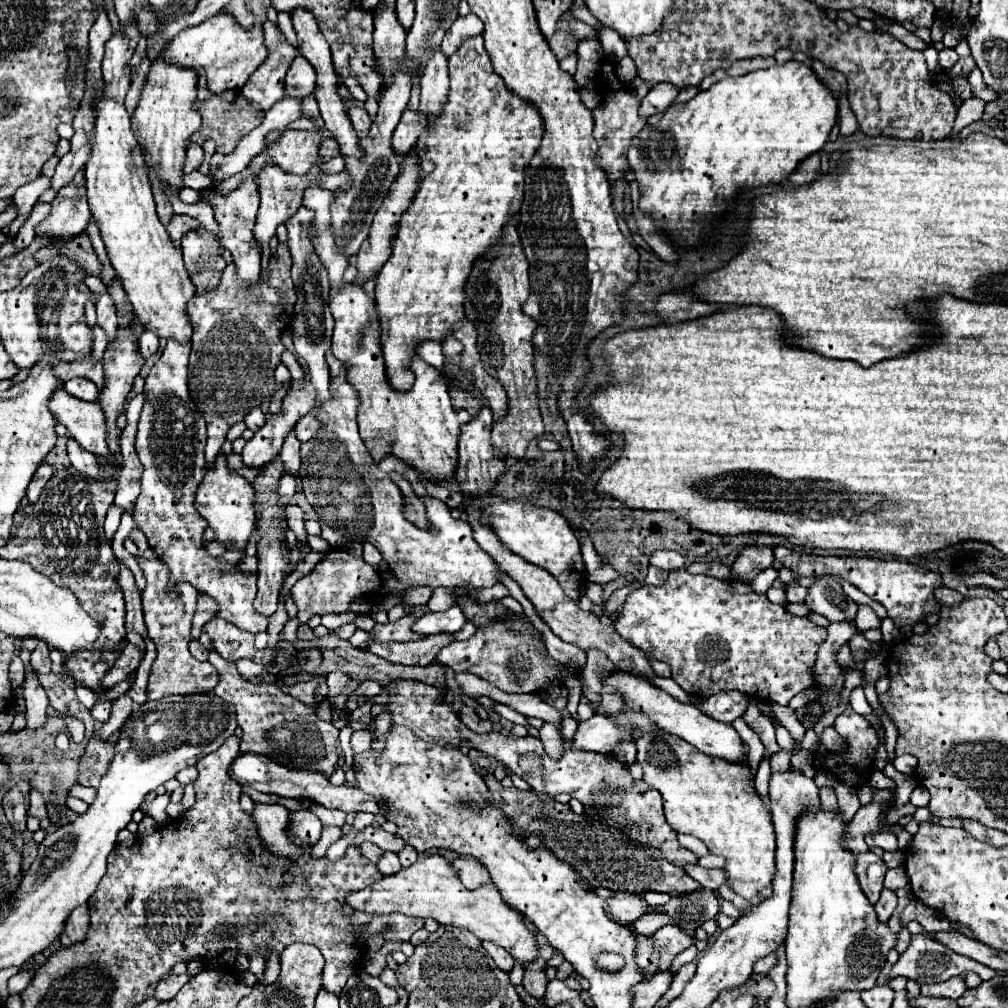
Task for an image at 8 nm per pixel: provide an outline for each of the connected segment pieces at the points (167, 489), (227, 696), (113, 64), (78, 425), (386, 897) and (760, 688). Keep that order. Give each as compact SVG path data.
M169 340L159 362L151 368L147 380L145 380L145 404L139 418L139 430L137 430L137 454L141 464L145 466L143 482L141 482L141 494L133 508L133 518L137 522L137 528L147 536L149 546L155 550L155 554L169 566L171 582L189 582L197 588L197 592L209 594L219 604L219 616L243 630L249 632L267 631L267 618L261 618L261 614L255 612L253 600L257 594L257 578L255 574L245 574L239 570L239 566L223 564L219 558L213 558L205 550L203 532L207 528L207 522L199 516L199 512L193 506L195 490L199 488L205 470L205 442L207 442L207 428L203 422L203 416L199 410L195 410L195 402L191 402L189 386L187 386L187 364L189 364L189 344L179 344L175 340Z
M202 630L199 642L209 650L209 662L219 672L219 684L213 690L219 698L235 706L237 722L243 728L241 738L241 752L255 752L255 754L277 754L277 760L283 764L291 764L297 768L307 770L321 770L327 776L333 774L333 768L337 766L337 752L335 752L335 740L339 736L339 730L317 716L317 710L311 706L305 706L299 700L293 700L291 696L283 694L275 684L263 684L253 686L251 682L243 680L243 676L237 674L235 664L223 660L211 646L211 638Z
M121 26L121 30L105 44L105 56L103 56L103 80L107 82L107 94L111 94L111 98L115 98L115 102L125 102L125 94L127 94L127 88L129 88L129 66L127 62L131 60L133 52L135 52L135 46L139 42L139 34L133 26Z
M59 386L59 390L55 390L47 406L51 414L55 414L55 420L63 424L85 450L99 458L113 460L113 454L109 452L105 442L107 426L99 402L77 400L71 394L67 394L63 386Z
M433 854L429 858L419 858L413 866L403 868L399 874L383 876L379 882L371 884L369 888L353 892L347 898L347 904L367 914L401 912L407 916L433 918L443 926L467 928L477 938L491 940L501 948L505 948L515 958L515 962L523 966L539 958L539 944L535 934L527 930L523 914L519 914L517 910L509 908L507 902L503 902L495 884L481 886L477 890L465 888L459 876L455 874L453 866L439 854Z
M687 570L669 572L663 586L641 586L633 590L617 618L615 630L645 654L667 662L673 680L689 694L711 696L723 690L739 690L751 698L769 700L787 706L795 694L813 686L813 664L817 650L827 638L827 630L815 626L809 618L797 618L783 606L757 594L751 584L739 580L717 580L711 576L693 576Z

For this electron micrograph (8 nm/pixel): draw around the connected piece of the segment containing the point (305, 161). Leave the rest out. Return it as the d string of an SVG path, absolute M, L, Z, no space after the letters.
M285 130L281 140L273 144L269 150L261 152L253 158L253 162L237 176L225 180L217 192L227 194L237 186L237 180L247 178L249 174L257 176L267 160L277 164L281 170L289 174L307 174L317 164L317 152L323 140L331 138L327 130Z

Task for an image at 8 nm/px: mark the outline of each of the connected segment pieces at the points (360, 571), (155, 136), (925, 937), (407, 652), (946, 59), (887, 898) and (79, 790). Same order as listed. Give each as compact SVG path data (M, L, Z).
M351 558L351 560L329 560L323 564L317 564L307 576L297 580L297 584L291 588L291 596L299 608L299 622L307 624L311 616L315 614L329 614L329 612L345 612L349 610L349 602L355 598L371 598L381 588L379 572L373 570L363 558Z
M151 60L145 86L139 96L139 104L135 116L131 120L137 136L147 144L141 154L149 154L155 162L155 172L161 182L169 182L171 186L181 190L181 174L185 162L185 146L189 144L189 136L199 130L201 114L199 106L195 106L197 98L197 74L195 70L183 70L181 66L167 66L167 62Z
M917 934L911 938L911 944L907 948L907 952L901 954L899 962L891 968L889 972L889 980L897 978L897 976L903 976L907 980L915 980L919 984L933 984L933 982L945 982L953 976L959 976L963 972L977 972L981 976L981 980L991 980L997 972L967 958L967 956L961 956L961 954L955 954L953 950L947 950L947 946L943 946L941 942L935 942L935 938L931 938L929 934Z
M439 634L429 636L417 642L405 642L405 644L371 644L369 652L381 656L383 660L391 664L403 664L403 666L429 666L437 652L445 648L453 640L451 634Z
M943 48L939 52L939 66L943 70L951 70L951 66L955 66L957 60L959 60L959 56L957 56L957 52L953 48Z
M883 890L879 902L875 904L875 912L877 912L879 922L889 922L889 918L891 918L895 906L897 906L897 896L895 896L895 892Z
M78 784L76 785L76 791L74 790L74 793L73 791L69 791L70 795L87 802L87 804L89 805L94 802L96 793L96 789L91 787L80 786Z

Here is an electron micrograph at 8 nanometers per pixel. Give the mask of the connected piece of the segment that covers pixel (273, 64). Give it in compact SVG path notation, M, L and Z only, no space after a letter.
M267 20L265 26L267 26L269 56L251 74L251 78L247 80L247 84L243 86L241 92L251 104L261 106L263 110L269 110L277 100L281 100L285 96L283 80L285 80L289 64L295 58L295 48L279 38L283 34L273 22Z

